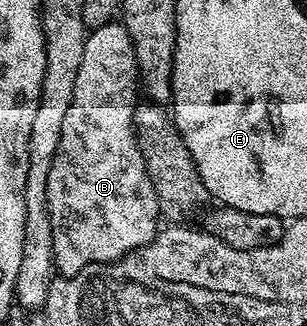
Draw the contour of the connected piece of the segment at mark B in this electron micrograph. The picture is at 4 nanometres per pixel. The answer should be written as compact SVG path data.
M109 22L93 28L85 38L85 49L82 50L82 60L78 65L77 76L73 78L73 96L69 99L69 108L62 120L60 141L50 166L48 184L48 202L50 224L53 226L54 238L54 268L61 277L67 278L78 274L78 270L87 264L108 264L112 260L121 260L126 254L146 246L156 237L160 224L160 208L162 201L158 194L154 194L154 186L148 177L146 162L142 158L142 150L136 144L136 105L138 103L138 73L136 71L136 55L134 46L130 42L130 34L123 23Z

